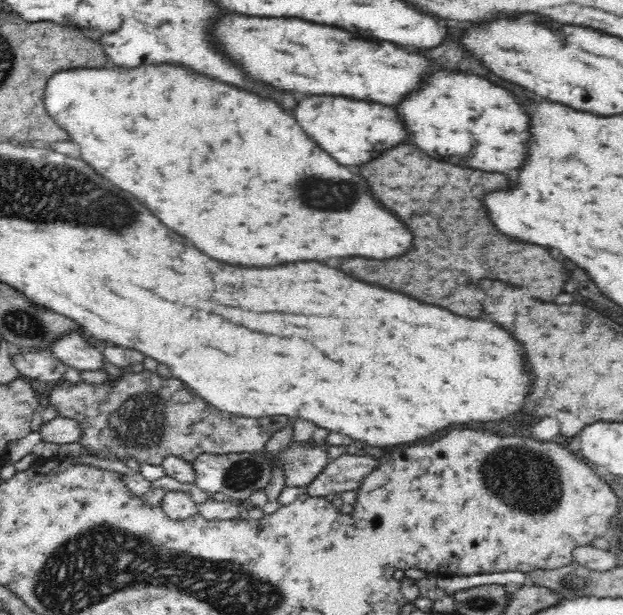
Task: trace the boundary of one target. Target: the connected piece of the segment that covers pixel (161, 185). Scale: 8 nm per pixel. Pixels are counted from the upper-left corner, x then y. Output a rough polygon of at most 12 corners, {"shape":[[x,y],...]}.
{"shape":[[182,64],[68,67],[82,160],[212,258],[410,233],[284,108]]}

